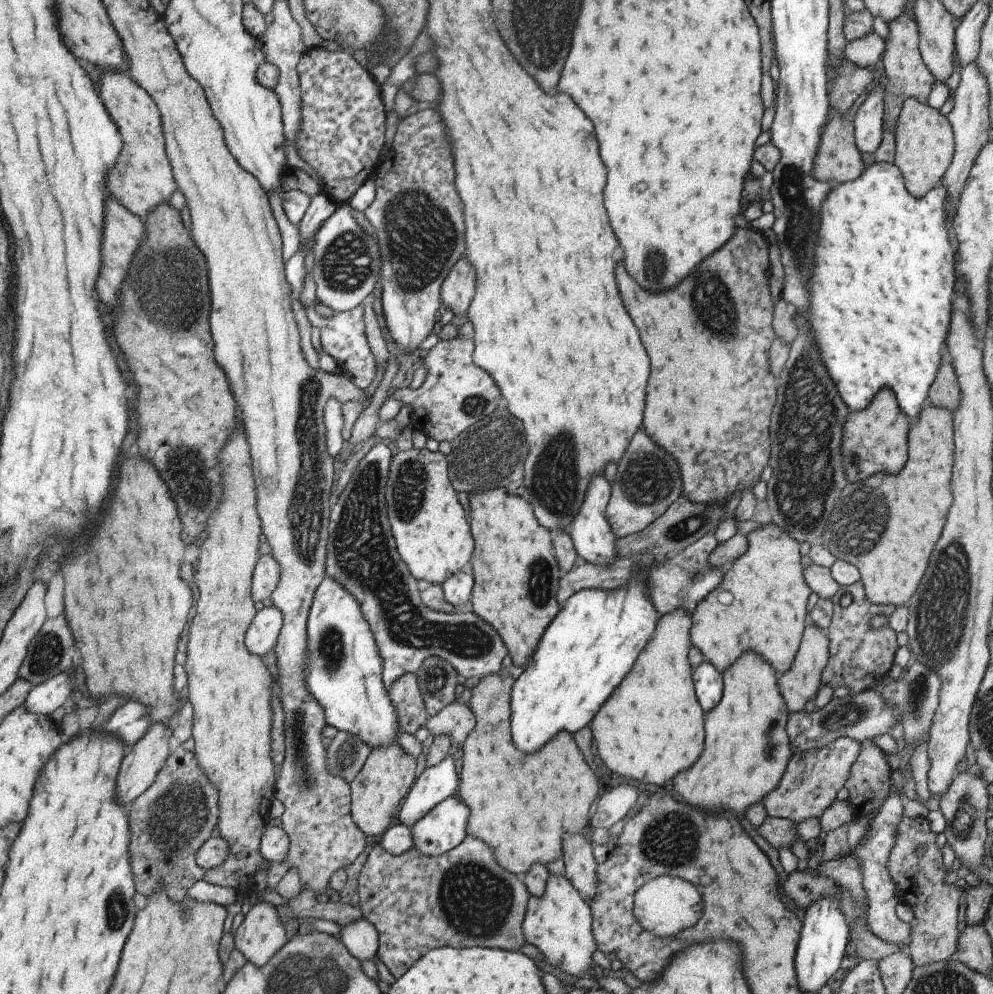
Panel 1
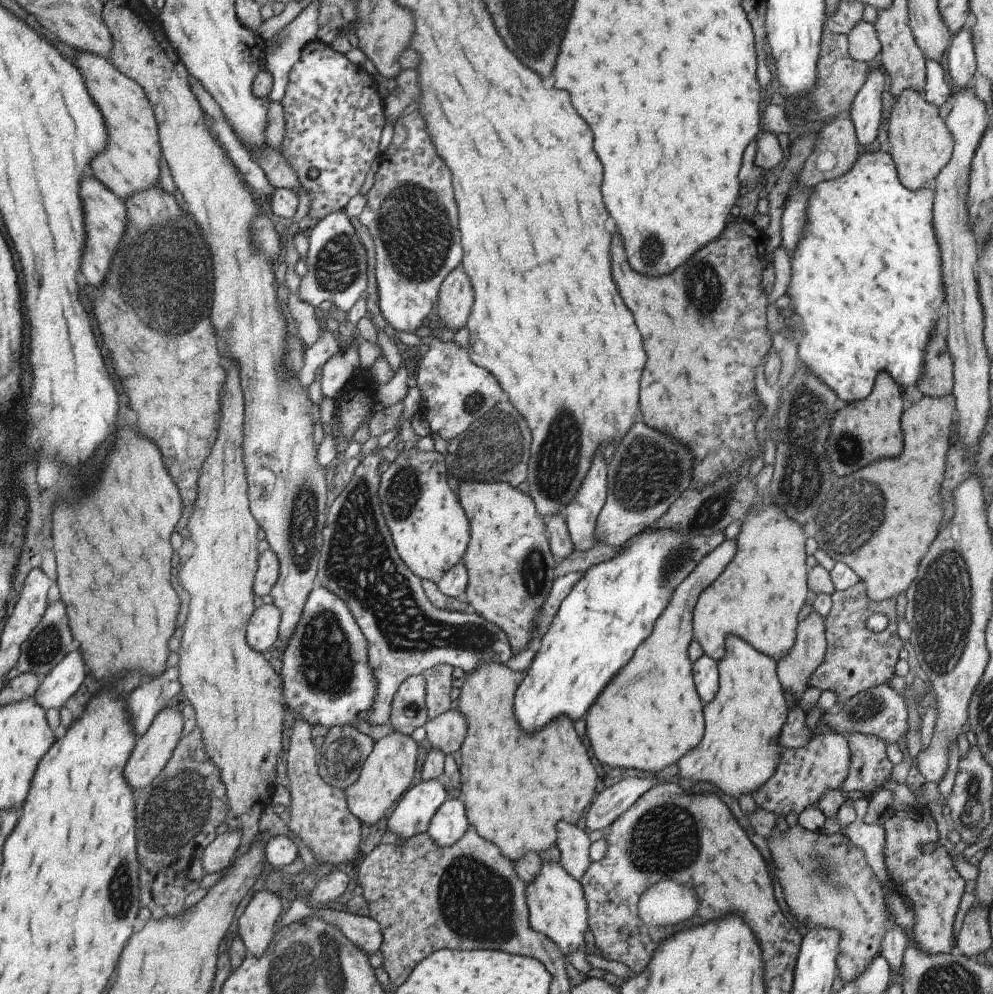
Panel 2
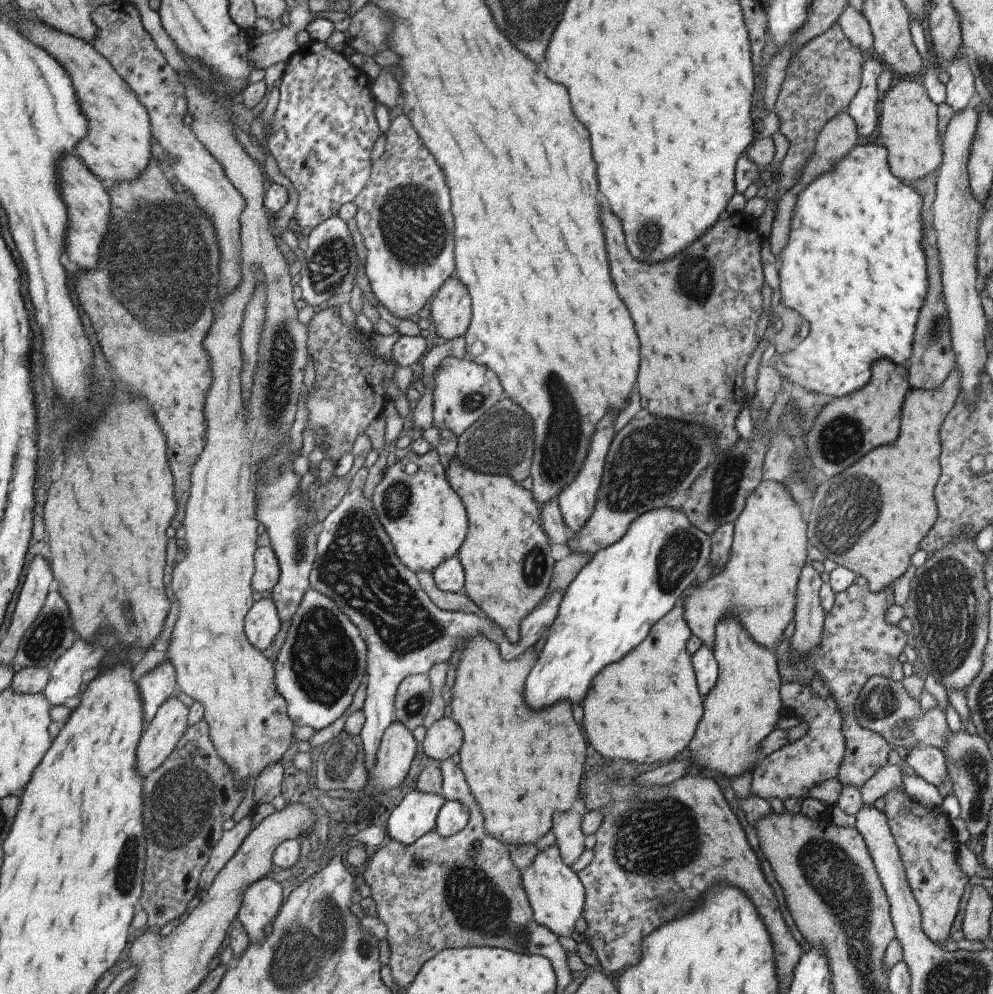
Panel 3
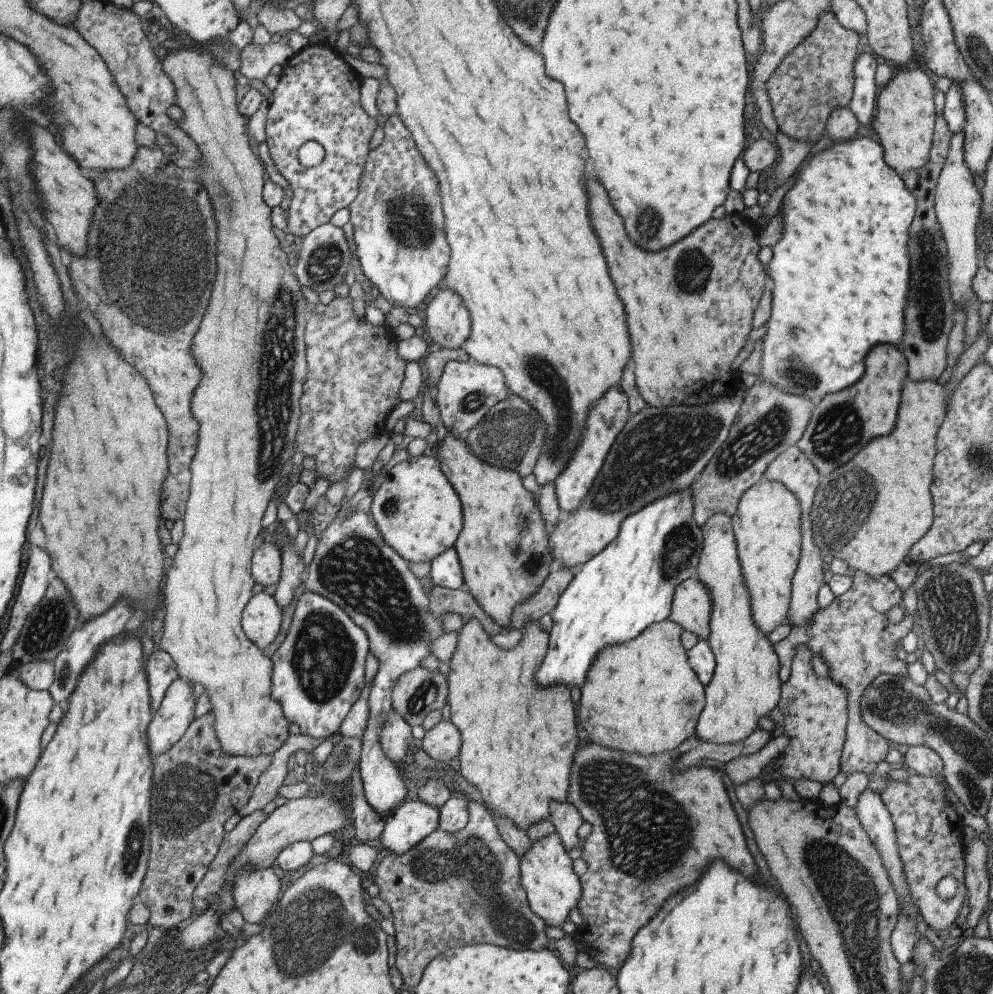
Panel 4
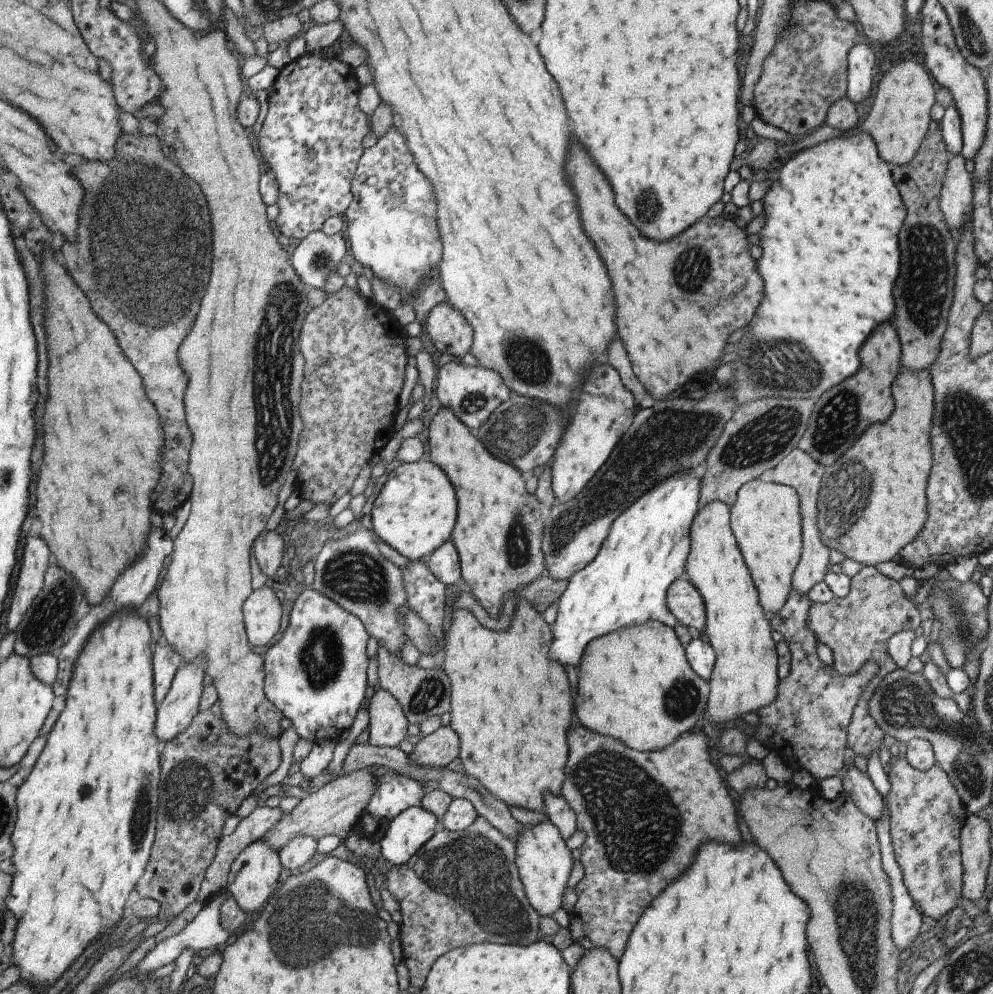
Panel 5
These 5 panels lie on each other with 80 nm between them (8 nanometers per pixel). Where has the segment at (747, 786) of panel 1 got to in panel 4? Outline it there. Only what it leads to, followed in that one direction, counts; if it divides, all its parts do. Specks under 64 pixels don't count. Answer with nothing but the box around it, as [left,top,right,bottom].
[695,511,781,745]

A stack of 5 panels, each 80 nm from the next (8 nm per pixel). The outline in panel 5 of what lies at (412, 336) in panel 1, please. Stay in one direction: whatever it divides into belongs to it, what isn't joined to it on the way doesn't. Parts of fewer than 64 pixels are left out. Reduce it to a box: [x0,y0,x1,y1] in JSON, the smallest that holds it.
[343,126,441,298]

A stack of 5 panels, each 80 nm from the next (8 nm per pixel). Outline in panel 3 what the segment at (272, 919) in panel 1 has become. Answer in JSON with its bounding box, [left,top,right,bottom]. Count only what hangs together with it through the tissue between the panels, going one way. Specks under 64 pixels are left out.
[237,875,286,943]

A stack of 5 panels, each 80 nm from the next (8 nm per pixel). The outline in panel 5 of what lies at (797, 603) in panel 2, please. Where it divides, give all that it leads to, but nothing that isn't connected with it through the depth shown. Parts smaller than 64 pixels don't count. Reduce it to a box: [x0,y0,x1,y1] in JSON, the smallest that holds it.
[664,476,801,632]

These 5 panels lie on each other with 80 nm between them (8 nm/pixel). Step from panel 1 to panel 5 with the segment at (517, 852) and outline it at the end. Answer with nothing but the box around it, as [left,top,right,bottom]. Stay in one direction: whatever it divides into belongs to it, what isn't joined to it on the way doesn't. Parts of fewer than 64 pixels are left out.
[441,597,571,812]

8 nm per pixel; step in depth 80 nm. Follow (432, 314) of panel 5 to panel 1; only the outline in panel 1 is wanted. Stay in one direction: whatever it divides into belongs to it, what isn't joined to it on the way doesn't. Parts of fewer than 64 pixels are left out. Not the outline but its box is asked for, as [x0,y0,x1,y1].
[440,258,473,316]

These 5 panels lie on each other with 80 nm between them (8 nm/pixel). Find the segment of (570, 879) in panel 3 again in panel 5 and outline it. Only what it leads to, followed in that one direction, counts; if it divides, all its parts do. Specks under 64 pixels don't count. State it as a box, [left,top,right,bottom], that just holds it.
[514,819,571,916]

